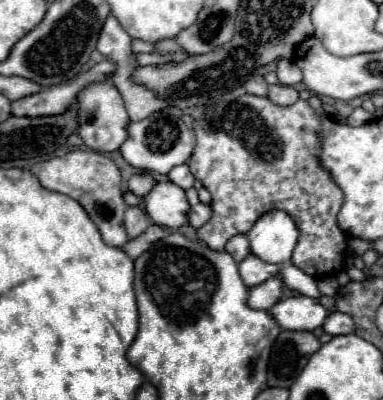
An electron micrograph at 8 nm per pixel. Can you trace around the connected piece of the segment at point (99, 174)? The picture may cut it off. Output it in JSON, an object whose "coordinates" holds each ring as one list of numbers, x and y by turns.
{"coordinates":[[74,149,74,151,68,151,62,157,54,157,50,161,42,161,42,163,34,163,28,171,48,191,64,193,64,195,72,197,74,201,78,201,84,207,84,211,88,213,88,217,96,223,106,245,122,247,128,241,128,235,126,235,126,229,124,229,126,203,122,199,122,189,120,189,120,171,118,171,118,167,114,165,112,159,108,159,108,157,104,157,96,151]]}

